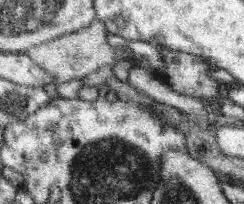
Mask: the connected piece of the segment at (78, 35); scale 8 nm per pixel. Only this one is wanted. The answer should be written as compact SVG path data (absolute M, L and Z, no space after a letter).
M94 20L87 28L68 35L61 35L59 39L53 39L45 44L29 47L29 50L20 53L24 53L32 61L36 61L38 65L52 73L57 78L57 82L69 82L75 76L87 76L87 74L99 70L101 66L117 62L119 58L121 58L121 61L123 60L127 46L115 47L109 45L107 33L105 24L101 20Z

